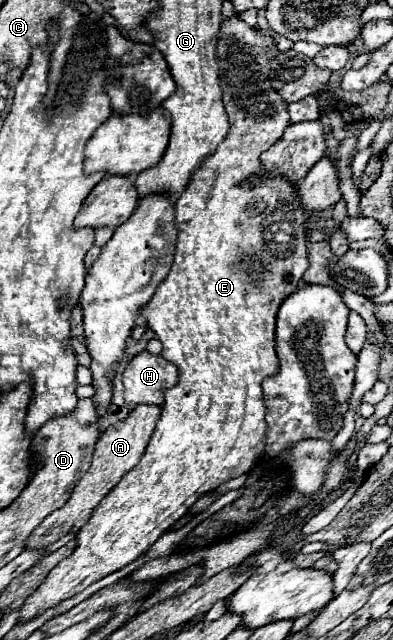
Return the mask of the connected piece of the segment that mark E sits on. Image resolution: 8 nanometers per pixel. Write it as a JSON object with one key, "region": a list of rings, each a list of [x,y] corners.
{"region":[[[238,16],[222,24],[218,64],[224,106],[230,118],[230,132],[224,138],[224,144],[220,144],[220,148],[216,148],[216,152],[212,152],[212,156],[208,156],[208,160],[196,168],[192,184],[188,184],[184,196],[176,200],[178,240],[174,262],[168,276],[154,292],[152,300],[142,308],[142,316],[148,320],[148,328],[162,342],[162,358],[178,366],[180,380],[174,388],[166,390],[162,416],[142,460],[94,508],[90,520],[76,534],[76,550],[56,568],[52,568],[40,588],[36,588],[34,596],[26,600],[26,604],[20,608],[18,624],[36,618],[44,610],[60,604],[66,598],[72,598],[100,578],[134,562],[176,520],[188,512],[200,494],[246,474],[264,450],[266,406],[262,400],[262,380],[274,376],[274,372],[280,370],[274,352],[276,312],[284,298],[298,290],[302,274],[308,268],[308,216],[300,206],[296,186],[284,178],[244,184],[248,176],[258,172],[260,154],[280,140],[290,122],[288,104],[266,82],[266,76],[270,74],[270,62],[276,54],[276,42],[246,26]]]}

